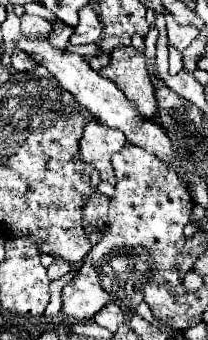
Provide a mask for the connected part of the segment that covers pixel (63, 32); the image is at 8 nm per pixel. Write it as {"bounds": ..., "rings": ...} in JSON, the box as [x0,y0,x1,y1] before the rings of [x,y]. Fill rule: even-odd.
{"bounds":[48,19,74,49],"rings":[[[56,19],[54,25],[52,25],[52,31],[48,33],[48,41],[50,41],[52,45],[60,47],[60,49],[66,49],[66,43],[68,43],[72,31],[74,31],[74,29],[72,29],[70,25],[66,25],[66,23],[62,23],[60,19]]]}

